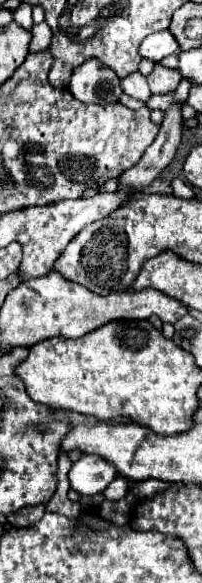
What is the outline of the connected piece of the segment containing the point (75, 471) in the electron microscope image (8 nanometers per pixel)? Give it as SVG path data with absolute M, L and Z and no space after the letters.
M81 454L81 458L77 462L73 462L73 466L69 470L71 488L83 496L93 496L93 494L103 492L115 476L117 476L115 466L97 454L95 456Z

